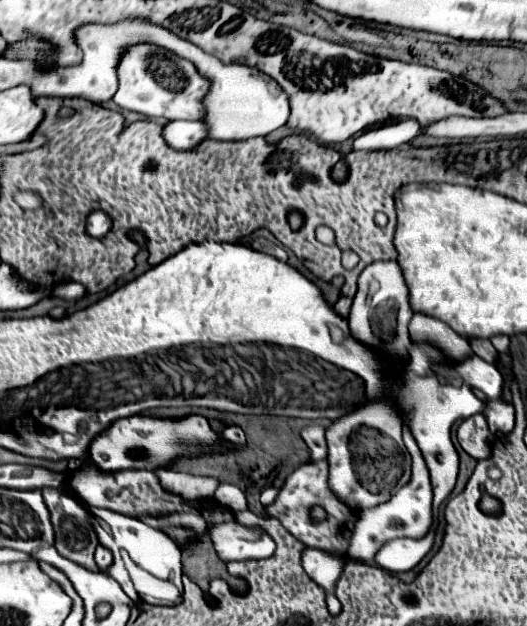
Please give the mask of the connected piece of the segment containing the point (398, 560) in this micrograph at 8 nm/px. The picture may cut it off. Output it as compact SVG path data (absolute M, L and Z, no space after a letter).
M433 529L421 539L391 539L375 553L375 563L393 573L409 571L431 551L431 545Z

